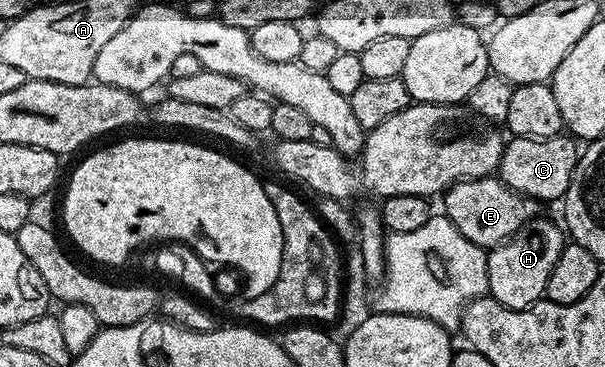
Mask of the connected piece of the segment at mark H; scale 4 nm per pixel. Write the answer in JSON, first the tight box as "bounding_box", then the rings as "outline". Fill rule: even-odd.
{"bounding_box":[487,219,567,309],"outline":[[[534,219],[524,225],[514,237],[488,250],[487,279],[488,296],[494,297],[503,307],[526,309],[545,296],[547,279],[555,267],[555,259],[567,244],[567,233],[560,224],[553,221]]]}

